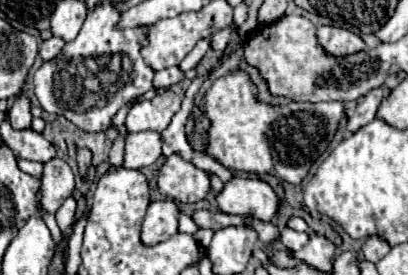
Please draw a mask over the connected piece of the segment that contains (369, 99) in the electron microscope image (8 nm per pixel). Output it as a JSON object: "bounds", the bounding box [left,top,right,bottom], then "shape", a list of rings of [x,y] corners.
{"bounds":[346,87,386,133],"shape":[[[376,87],[376,89],[372,89],[368,95],[364,95],[364,97],[360,99],[354,115],[348,119],[346,131],[356,133],[360,127],[364,127],[366,123],[370,123],[370,121],[374,119],[374,115],[376,115],[378,105],[380,105],[380,101],[384,99],[384,95],[386,95],[386,91],[384,91],[382,87]]]}

